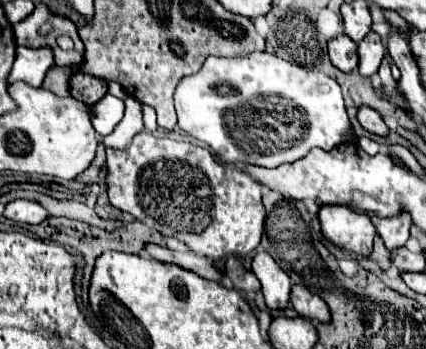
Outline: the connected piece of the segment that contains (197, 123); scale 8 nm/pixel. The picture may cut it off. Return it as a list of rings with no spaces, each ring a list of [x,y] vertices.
[[[254,52],[244,58],[208,56],[200,72],[180,80],[174,104],[178,112],[178,128],[208,144],[212,152],[228,164],[240,162],[278,168],[280,164],[304,158],[314,146],[330,152],[342,142],[344,134],[352,130],[340,86],[334,78],[316,70],[306,70],[268,52]]]

